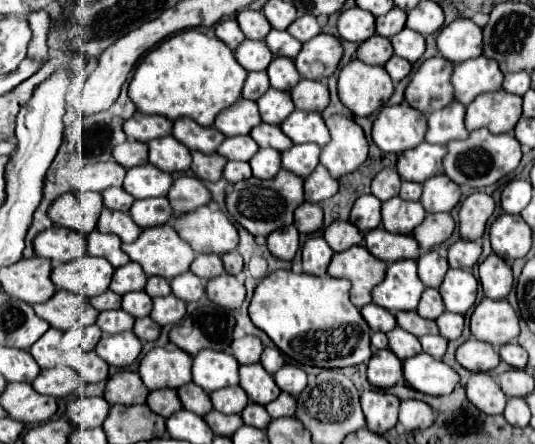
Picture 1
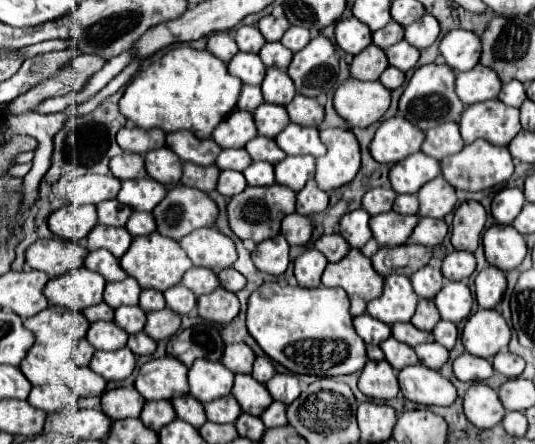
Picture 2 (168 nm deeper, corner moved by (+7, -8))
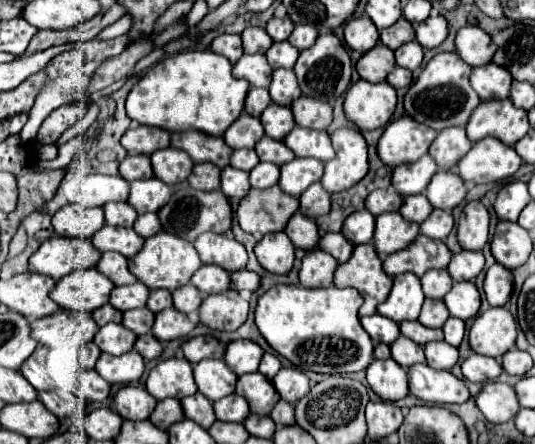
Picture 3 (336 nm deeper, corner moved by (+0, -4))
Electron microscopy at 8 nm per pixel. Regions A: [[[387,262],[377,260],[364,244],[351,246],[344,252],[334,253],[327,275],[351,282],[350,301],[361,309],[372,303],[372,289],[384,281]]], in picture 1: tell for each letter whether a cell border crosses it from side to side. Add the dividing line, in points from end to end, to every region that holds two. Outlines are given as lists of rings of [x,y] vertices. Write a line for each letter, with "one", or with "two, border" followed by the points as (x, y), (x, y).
A: one

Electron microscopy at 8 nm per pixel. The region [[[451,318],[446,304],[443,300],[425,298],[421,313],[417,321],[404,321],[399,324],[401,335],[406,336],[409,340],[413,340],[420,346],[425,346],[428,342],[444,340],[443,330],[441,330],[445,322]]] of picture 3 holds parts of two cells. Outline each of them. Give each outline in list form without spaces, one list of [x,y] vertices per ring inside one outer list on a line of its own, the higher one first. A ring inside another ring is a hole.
[[[425,298],[417,322],[432,329],[442,329],[451,318],[443,300]]]
[[[404,321],[399,324],[399,329],[401,335],[422,347],[428,342],[444,340],[443,330],[427,328],[427,326],[423,326],[417,321]]]

